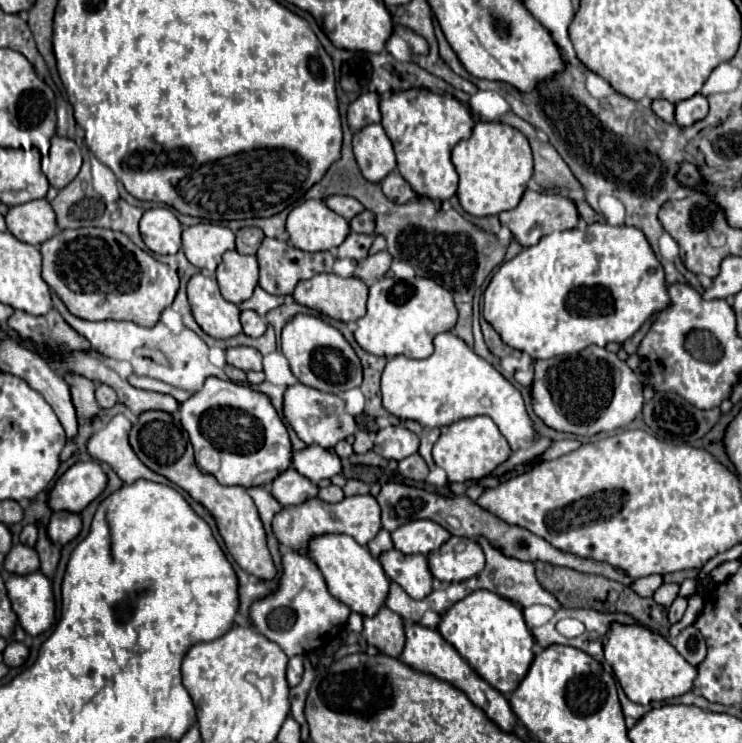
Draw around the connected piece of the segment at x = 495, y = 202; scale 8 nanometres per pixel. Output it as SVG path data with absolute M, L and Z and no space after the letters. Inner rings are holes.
M476 122L472 136L452 150L452 162L460 176L458 200L472 216L498 216L518 206L532 176L532 150L526 136L502 122Z

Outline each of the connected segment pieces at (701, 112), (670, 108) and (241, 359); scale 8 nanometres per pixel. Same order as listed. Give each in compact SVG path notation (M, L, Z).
M696 94L688 100L676 104L676 124L692 126L698 120L704 120L708 114L708 100L702 94Z
M654 100L652 110L664 120L664 122L674 122L674 104L668 100Z
M236 346L226 350L226 364L240 368L244 372L248 370L262 370L262 354L256 348Z

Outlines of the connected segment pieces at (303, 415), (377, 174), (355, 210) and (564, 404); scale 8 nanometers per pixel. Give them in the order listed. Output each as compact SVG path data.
M300 382L286 388L282 412L298 438L304 440L308 446L318 444L322 448L334 448L340 440L346 440L356 432L356 420L352 414L346 412L346 402L340 396L316 390L312 386L304 386Z
M370 124L354 134L354 156L368 182L378 184L396 168L392 142L382 124Z
M334 194L334 196L328 196L324 202L326 202L326 206L330 210L334 210L340 216L344 216L346 220L354 218L356 214L360 214L364 210L364 206L356 198L352 198L352 196L338 196L338 194Z
M588 346L578 354L560 354L548 360L534 360L534 380L530 386L534 414L550 428L576 436L594 436L598 432L612 432L628 426L638 414L642 414L642 378L622 362L614 352L600 346Z

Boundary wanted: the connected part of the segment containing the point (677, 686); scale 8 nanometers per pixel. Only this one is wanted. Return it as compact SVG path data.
M612 622L604 644L604 656L606 662L612 666L614 676L626 696L638 704L650 704L682 696L684 692L692 690L692 682L698 674L698 670L690 666L664 636L640 624Z

